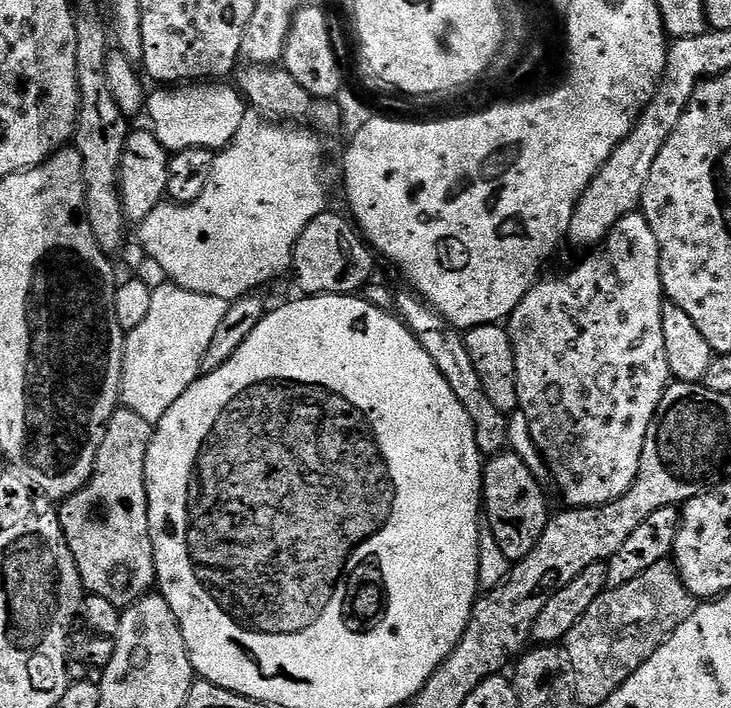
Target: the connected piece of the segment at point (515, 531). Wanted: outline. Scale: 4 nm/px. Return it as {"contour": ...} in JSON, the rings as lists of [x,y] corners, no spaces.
{"contour":[[[505,450],[499,456],[491,457],[483,465],[484,490],[482,493],[482,512],[486,517],[486,526],[494,534],[494,542],[502,549],[502,554],[510,561],[524,560],[534,546],[538,546],[538,538],[548,529],[550,511],[548,502],[544,498],[544,492],[540,489],[541,481],[533,476],[527,463],[518,454],[511,450]]]}

